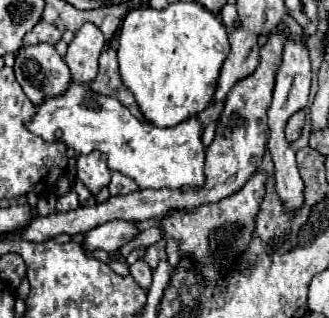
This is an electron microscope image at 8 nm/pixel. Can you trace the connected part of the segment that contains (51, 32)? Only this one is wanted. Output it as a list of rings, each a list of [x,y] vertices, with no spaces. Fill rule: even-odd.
[[[40,22],[30,34],[26,34],[24,44],[38,44],[38,42],[46,42],[56,46],[62,40],[62,30],[56,24],[48,24],[48,22]]]

